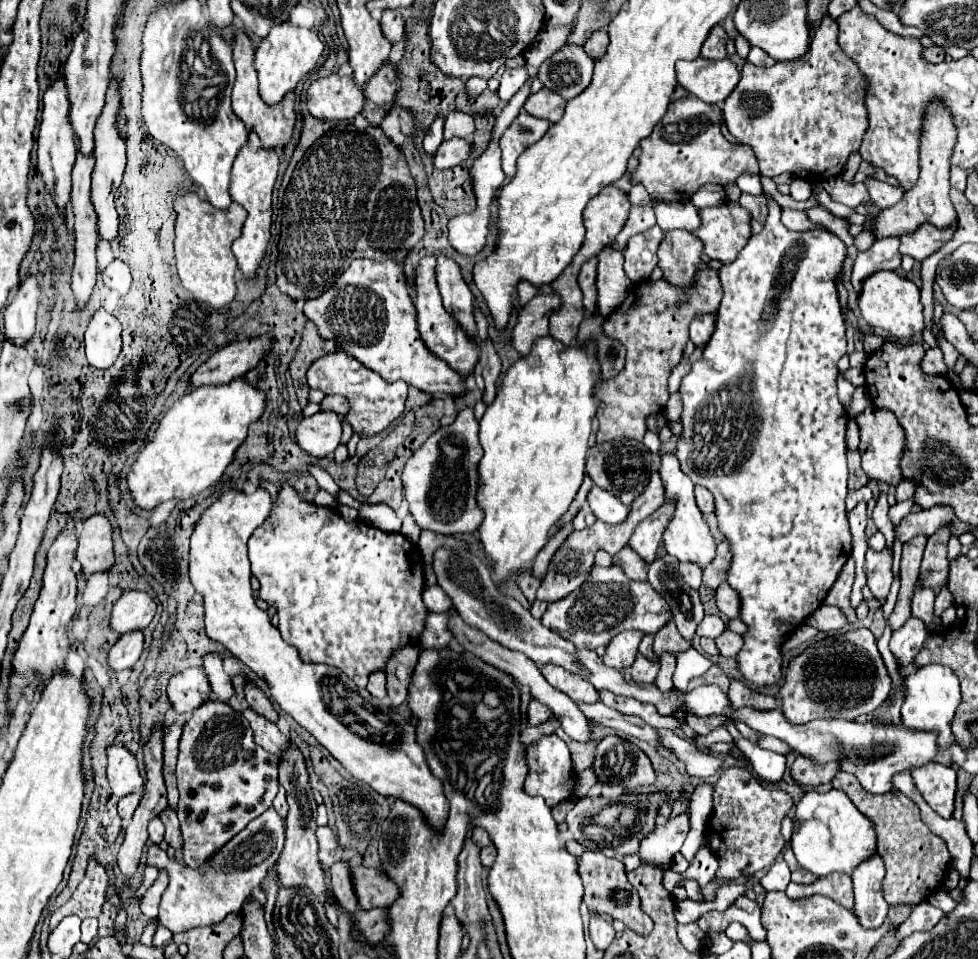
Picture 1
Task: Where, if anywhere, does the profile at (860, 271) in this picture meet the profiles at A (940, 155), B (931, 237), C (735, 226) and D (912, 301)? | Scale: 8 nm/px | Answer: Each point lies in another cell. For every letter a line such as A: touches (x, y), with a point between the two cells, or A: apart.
A: touches (887, 236)
B: touches (899, 246)
C: apart
D: touches (871, 275)

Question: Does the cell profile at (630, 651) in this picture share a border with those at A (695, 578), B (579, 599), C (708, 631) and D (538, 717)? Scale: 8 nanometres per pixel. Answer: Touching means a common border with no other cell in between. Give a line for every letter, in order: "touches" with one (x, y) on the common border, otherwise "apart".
A: apart
B: touches (625, 630)
C: apart
D: apart

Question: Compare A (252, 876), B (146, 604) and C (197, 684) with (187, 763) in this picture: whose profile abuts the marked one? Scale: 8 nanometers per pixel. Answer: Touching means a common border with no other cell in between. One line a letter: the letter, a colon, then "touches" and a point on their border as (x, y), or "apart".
A: touches (228, 841)
B: apart
C: touches (200, 705)

